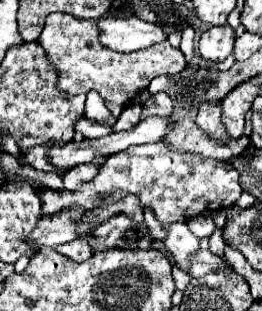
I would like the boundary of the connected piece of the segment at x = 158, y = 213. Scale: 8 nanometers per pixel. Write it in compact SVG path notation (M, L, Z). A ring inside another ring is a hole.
M147 143L133 145L125 151L119 151L107 159L105 165L99 167L99 175L83 185L79 191L53 191L41 187L43 213L53 215L73 205L81 205L85 209L93 209L93 201L99 195L111 193L111 189L121 187L129 193L137 193L141 197L141 207L149 207L155 211L155 217L161 223L187 221L205 211L219 211L235 205L239 195L243 193L239 179L233 179L233 165L217 159L201 159L201 155L189 155L173 151L165 147L165 143Z

